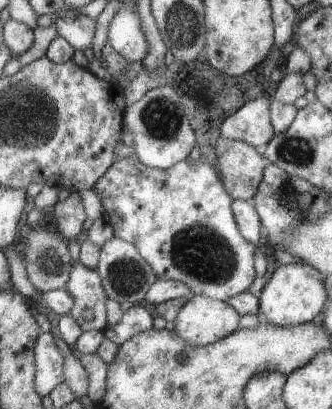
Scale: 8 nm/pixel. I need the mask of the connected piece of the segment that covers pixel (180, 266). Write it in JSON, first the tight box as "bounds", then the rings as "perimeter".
{"bounds":[92,153,258,300],"perimeter":[[[134,153],[129,157],[117,159],[109,167],[109,170],[93,185],[92,189],[97,193],[105,208],[105,216],[107,216],[107,222],[113,227],[114,236],[134,244],[137,250],[143,255],[143,258],[151,265],[151,268],[155,271],[159,279],[167,279],[186,284],[195,295],[206,296],[217,300],[227,300],[227,298],[231,298],[239,294],[239,292],[247,291],[248,286],[255,280],[257,274],[254,269],[254,262],[258,247],[243,238],[236,223],[234,212],[232,211],[232,202],[234,200],[229,196],[227,190],[225,190],[218,170],[207,163],[204,158],[179,161],[169,168],[160,169],[144,165],[141,159]]]}

